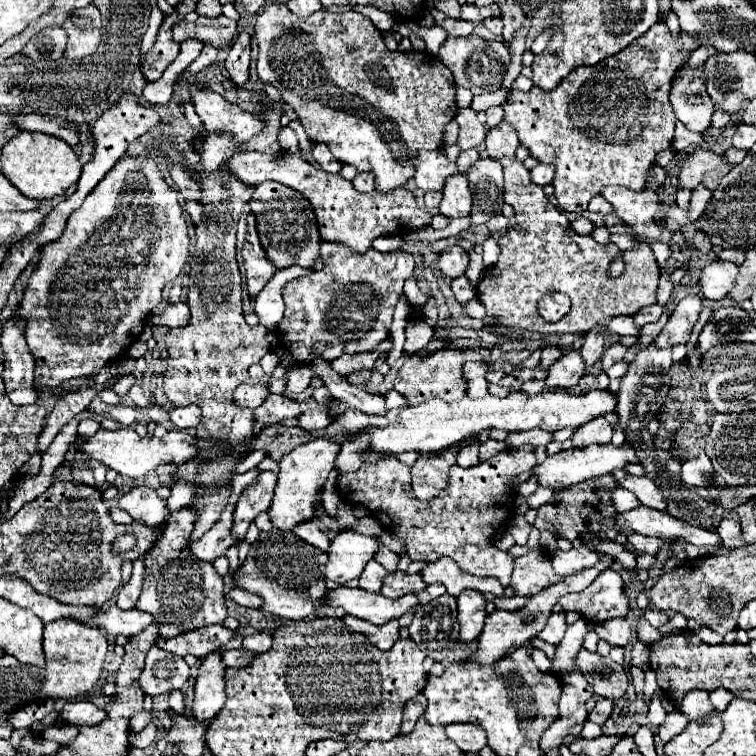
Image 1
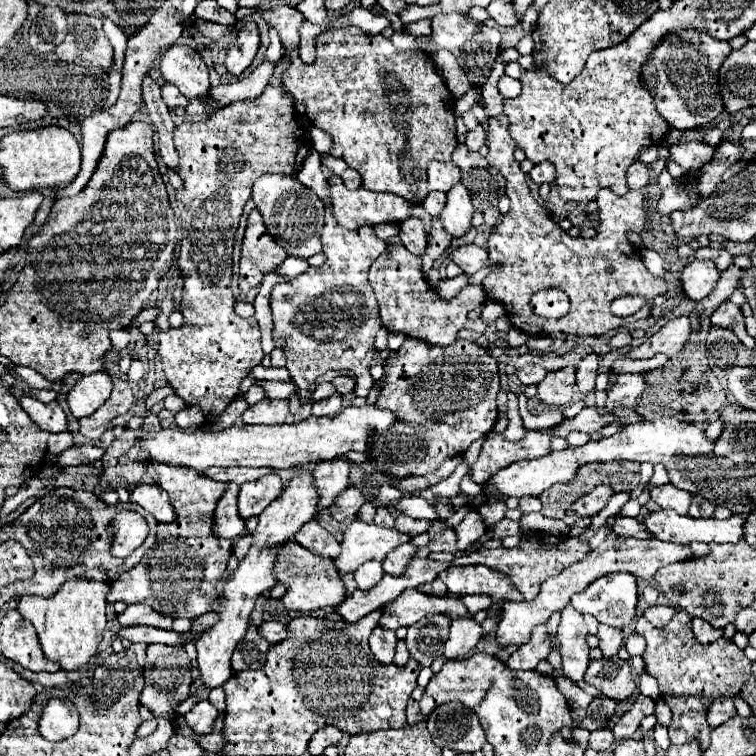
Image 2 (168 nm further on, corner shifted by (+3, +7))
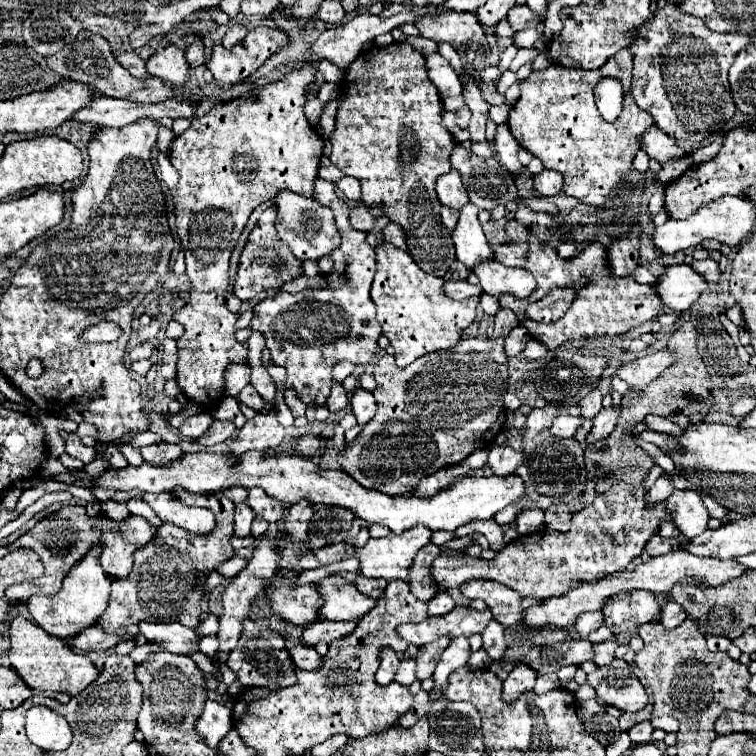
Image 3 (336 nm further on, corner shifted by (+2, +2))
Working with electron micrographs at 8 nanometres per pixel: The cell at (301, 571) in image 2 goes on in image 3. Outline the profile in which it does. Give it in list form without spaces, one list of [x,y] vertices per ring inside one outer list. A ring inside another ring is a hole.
[[[337,573],[321,579],[317,589],[323,597],[323,605],[319,607],[319,617],[323,619],[361,619],[371,607],[375,607],[375,599],[359,593],[353,583]]]

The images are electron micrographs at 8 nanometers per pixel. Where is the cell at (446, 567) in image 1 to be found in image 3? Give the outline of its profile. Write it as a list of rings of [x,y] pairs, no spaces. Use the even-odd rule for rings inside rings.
[[[473,579],[467,581],[459,587],[459,591],[469,597],[469,599],[481,599],[487,603],[489,611],[493,613],[495,621],[501,625],[515,625],[521,621],[521,613],[535,605],[541,603],[541,599],[531,599],[519,595],[515,589],[497,583],[497,581],[487,581],[487,579]]]

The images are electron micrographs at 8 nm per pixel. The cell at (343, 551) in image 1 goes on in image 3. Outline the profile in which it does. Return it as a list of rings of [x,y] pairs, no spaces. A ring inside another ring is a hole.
[[[415,525],[401,535],[387,535],[381,539],[369,539],[363,547],[353,549],[353,557],[359,559],[359,573],[365,577],[383,577],[409,581],[407,569],[415,551],[427,545],[431,531],[423,525]]]

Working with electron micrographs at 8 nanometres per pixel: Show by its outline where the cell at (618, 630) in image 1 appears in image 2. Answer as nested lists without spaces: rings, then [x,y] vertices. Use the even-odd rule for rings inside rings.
[[[600,624],[598,628],[598,640],[600,640],[600,650],[602,650],[602,656],[604,658],[610,658],[610,656],[616,656],[620,646],[622,646],[622,630],[616,630],[616,628],[610,628],[606,624]]]

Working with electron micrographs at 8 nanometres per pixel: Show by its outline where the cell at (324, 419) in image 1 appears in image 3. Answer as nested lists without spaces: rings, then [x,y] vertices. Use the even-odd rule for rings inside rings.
[[[335,383],[333,387],[331,387],[331,395],[329,395],[329,399],[327,399],[327,409],[331,411],[331,413],[341,413],[341,411],[345,411],[347,409],[347,391],[343,389],[343,385],[341,383]]]

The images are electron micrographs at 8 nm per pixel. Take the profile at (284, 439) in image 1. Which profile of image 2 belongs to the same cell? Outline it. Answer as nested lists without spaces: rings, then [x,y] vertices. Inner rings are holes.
[[[348,406],[340,414],[328,418],[310,416],[298,424],[280,424],[280,426],[242,426],[228,430],[180,430],[168,428],[152,434],[142,440],[140,446],[146,450],[148,460],[164,462],[170,466],[188,466],[196,472],[206,470],[208,466],[268,466],[276,470],[290,470],[298,464],[318,462],[318,460],[334,460],[342,458],[346,452],[366,452],[370,446],[372,432],[384,432],[396,422],[396,416],[390,410],[380,410],[376,406]]]

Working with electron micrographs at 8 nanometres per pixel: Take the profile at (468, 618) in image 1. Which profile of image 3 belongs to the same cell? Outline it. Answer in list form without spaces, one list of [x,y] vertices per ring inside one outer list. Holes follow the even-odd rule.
[[[455,637],[451,639],[451,645],[443,651],[439,663],[437,663],[437,669],[433,673],[433,679],[435,679],[435,687],[433,691],[429,693],[429,699],[435,701],[439,697],[439,691],[443,691],[443,687],[447,685],[447,677],[449,673],[453,673],[455,669],[467,665],[471,657],[471,647],[469,647],[469,639],[467,637]]]

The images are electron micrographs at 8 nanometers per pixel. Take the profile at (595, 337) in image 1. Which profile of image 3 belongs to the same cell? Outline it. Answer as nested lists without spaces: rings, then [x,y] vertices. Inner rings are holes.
[[[595,385],[593,389],[591,389],[591,393],[587,395],[587,397],[583,397],[581,399],[581,415],[583,417],[587,417],[587,419],[593,419],[599,411],[601,411],[601,389],[599,389],[599,385]]]

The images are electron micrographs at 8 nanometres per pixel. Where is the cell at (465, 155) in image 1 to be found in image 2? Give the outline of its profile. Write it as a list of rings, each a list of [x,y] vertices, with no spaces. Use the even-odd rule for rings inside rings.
[[[478,124],[474,130],[470,130],[466,134],[464,144],[468,146],[468,150],[480,150],[480,146],[484,146],[484,142],[486,142],[486,128],[482,124]]]

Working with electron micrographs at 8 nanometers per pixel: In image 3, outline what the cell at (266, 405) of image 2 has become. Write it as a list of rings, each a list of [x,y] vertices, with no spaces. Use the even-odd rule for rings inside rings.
[[[277,409],[269,413],[257,413],[239,429],[239,439],[233,443],[233,453],[241,455],[251,449],[267,449],[281,443],[285,437],[285,427],[277,421]]]

